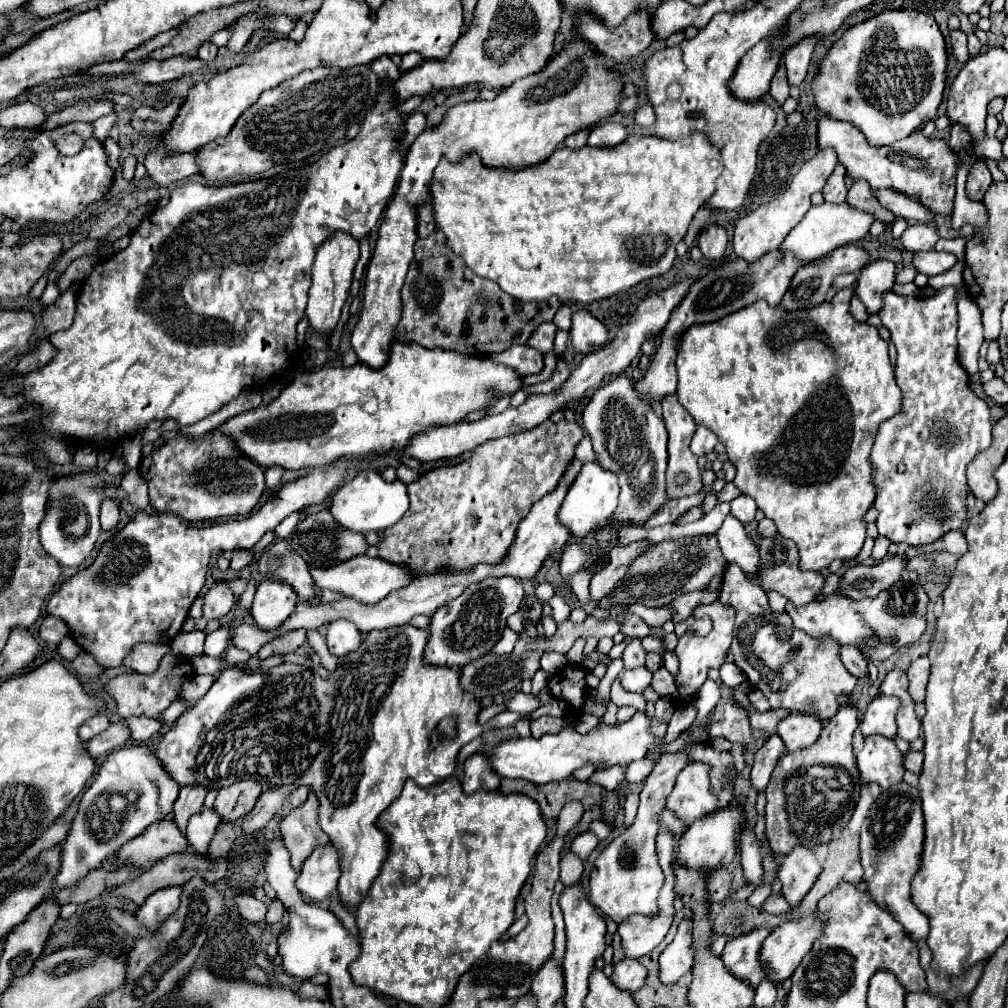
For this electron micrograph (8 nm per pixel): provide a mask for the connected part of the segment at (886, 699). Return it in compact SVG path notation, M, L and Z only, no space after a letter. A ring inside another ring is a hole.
M878 694L860 722L862 734L864 736L880 734L884 738L896 738L896 720L894 720L896 710L898 710L898 702L894 700L894 696Z

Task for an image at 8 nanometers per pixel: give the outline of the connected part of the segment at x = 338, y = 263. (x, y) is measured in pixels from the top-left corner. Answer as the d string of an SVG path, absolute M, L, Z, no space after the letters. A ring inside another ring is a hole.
M336 232L328 240L328 244L324 244L324 248L318 250L318 256L312 268L312 288L310 288L308 308L306 308L306 316L316 330L328 334L336 328L344 300L348 298L350 286L352 286L352 274L354 274L354 266L358 258L360 258L358 242L350 234L344 234L344 232Z

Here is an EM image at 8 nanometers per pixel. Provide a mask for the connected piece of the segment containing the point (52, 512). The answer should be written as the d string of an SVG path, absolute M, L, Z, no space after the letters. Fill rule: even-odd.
M96 472L64 476L52 484L48 514L40 528L40 540L42 546L46 546L46 552L54 556L62 566L78 568L92 554L100 536L98 516L104 494L114 496L114 486L106 486Z

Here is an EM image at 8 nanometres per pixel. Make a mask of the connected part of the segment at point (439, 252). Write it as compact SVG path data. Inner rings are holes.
M434 232L434 236L420 238L416 242L414 260L410 264L406 282L402 286L402 318L396 326L396 340L406 342L404 336L408 336L412 342L418 342L428 348L452 348L456 352L480 352L480 354L492 354L492 352L504 352L514 344L526 344L532 336L534 328L542 322L550 322L556 314L556 310L562 306L562 302L552 296L542 302L520 302L502 292L498 284L492 280L484 280L470 272L462 256L454 254L452 248L446 244L444 232Z

